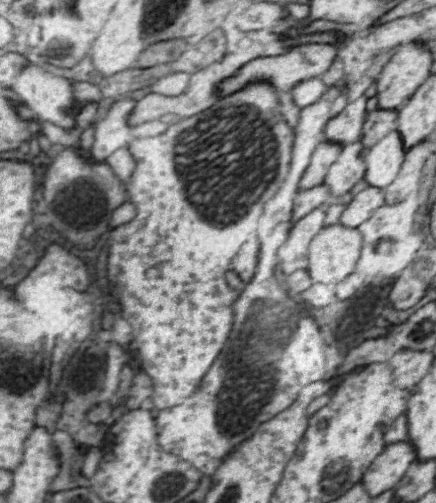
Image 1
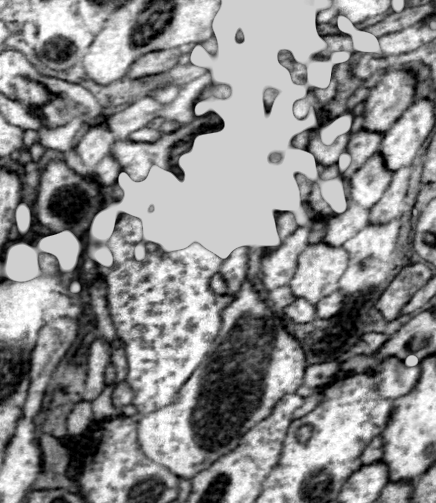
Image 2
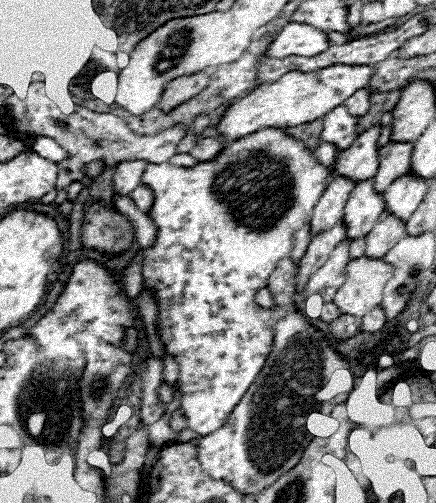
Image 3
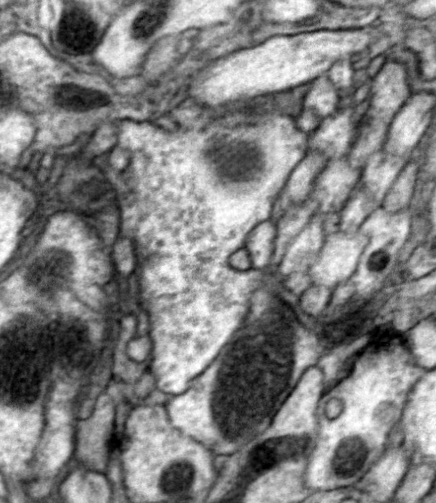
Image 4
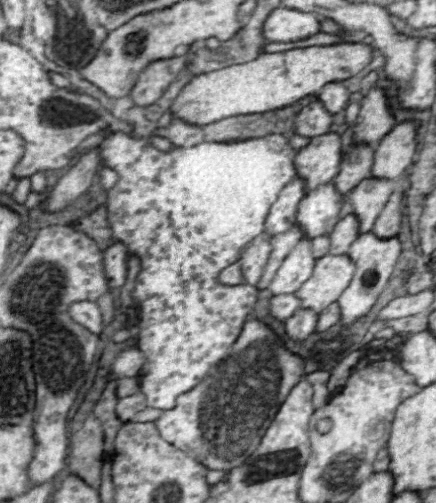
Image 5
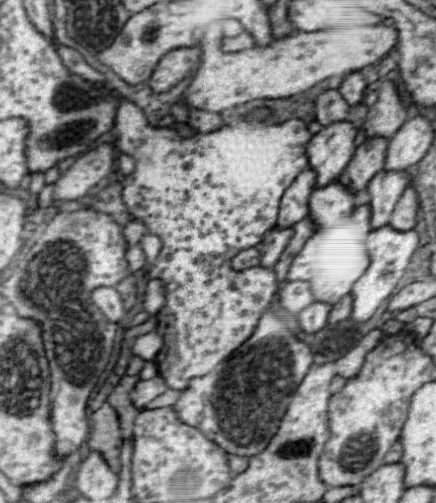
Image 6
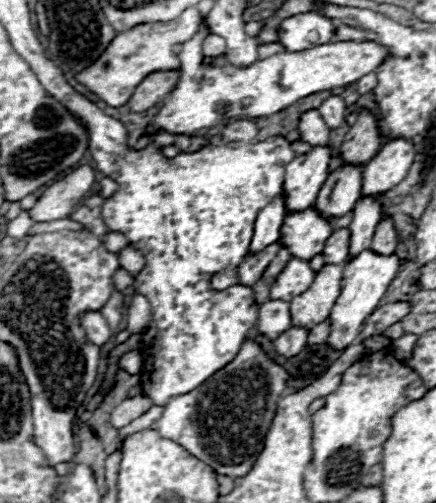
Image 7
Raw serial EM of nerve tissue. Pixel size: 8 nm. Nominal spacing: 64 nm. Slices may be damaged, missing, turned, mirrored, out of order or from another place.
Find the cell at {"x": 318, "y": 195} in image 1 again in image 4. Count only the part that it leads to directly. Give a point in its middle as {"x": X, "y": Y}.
{"x": 289, "y": 225}

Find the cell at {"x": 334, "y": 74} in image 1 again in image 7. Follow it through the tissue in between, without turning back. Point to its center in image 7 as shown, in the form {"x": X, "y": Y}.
{"x": 333, "y": 112}

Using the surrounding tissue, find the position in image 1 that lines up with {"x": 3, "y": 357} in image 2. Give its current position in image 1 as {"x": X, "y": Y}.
{"x": 19, "y": 358}

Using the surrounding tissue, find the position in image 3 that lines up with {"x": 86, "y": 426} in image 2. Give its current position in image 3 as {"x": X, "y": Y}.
{"x": 145, "y": 452}

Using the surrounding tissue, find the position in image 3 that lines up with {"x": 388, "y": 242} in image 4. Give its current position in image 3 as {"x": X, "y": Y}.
{"x": 411, "y": 274}

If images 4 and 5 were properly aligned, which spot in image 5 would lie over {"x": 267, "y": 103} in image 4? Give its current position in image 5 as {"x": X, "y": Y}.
{"x": 259, "y": 119}

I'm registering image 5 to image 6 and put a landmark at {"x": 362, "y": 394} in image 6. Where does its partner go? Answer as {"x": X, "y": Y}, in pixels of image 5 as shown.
{"x": 345, "y": 410}

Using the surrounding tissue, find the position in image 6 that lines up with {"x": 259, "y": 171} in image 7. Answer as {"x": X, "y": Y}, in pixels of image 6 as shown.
{"x": 277, "y": 154}

